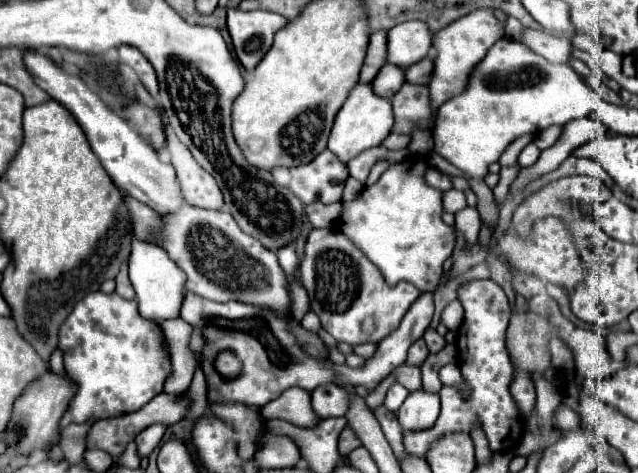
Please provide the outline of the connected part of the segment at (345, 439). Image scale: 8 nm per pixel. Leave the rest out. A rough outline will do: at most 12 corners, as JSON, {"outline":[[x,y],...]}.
{"outline":[[344,427],[338,439],[340,455],[348,455],[360,441]]}

